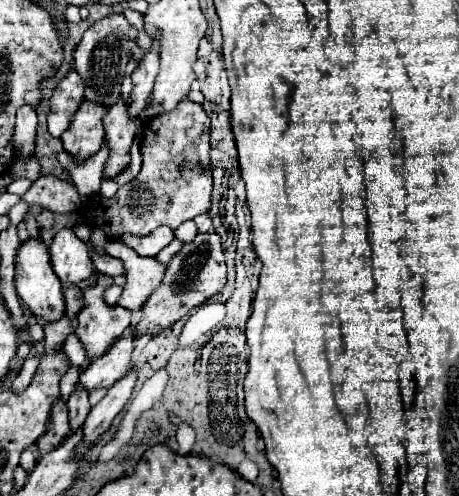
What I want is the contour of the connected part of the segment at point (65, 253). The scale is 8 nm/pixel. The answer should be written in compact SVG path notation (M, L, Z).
M63 228L55 234L49 254L51 266L63 284L77 284L93 274L89 248L73 234L71 228Z

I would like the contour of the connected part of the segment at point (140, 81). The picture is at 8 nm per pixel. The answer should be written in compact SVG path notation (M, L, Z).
M153 40L151 52L145 54L145 58L139 62L137 70L131 74L131 78L133 78L133 90L131 90L129 102L127 102L127 110L129 110L131 118L137 118L145 110L147 100L149 100L151 90L153 90L153 82L155 82L157 72L159 72L157 40Z

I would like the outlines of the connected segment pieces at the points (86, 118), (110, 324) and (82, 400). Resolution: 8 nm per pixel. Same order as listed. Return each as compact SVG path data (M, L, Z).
M81 104L81 110L77 110L77 116L73 118L73 124L69 130L61 134L61 142L67 154L71 154L77 162L91 158L97 154L103 146L103 116L107 108L101 108L101 104Z
M97 274L97 286L83 290L83 296L85 296L87 306L85 306L85 308L79 312L79 316L77 316L75 334L77 334L79 342L81 342L83 348L85 348L87 360L97 360L97 358L101 358L103 354L107 354L109 348L111 348L111 346L125 334L125 330L131 326L131 312L129 312L129 310L121 310L119 306L109 306L109 304L105 304L105 300L103 300L103 290L105 290L107 286L111 286L111 282L113 282L111 276Z
M77 390L77 392L71 394L71 398L67 402L67 408L69 408L69 426L71 426L71 432L77 432L83 426L85 416L91 410L89 398L85 396L85 392Z

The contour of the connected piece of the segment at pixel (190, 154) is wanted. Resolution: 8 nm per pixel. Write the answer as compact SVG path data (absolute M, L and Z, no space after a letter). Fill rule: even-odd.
M183 100L173 112L157 116L143 126L141 156L143 166L139 176L121 186L113 200L97 200L99 212L89 214L89 222L107 232L111 240L121 240L125 232L145 236L157 226L177 228L185 220L205 214L211 206L211 158L209 158L209 118L205 110Z

